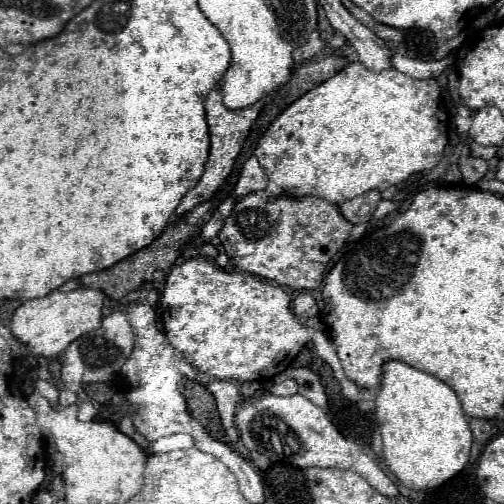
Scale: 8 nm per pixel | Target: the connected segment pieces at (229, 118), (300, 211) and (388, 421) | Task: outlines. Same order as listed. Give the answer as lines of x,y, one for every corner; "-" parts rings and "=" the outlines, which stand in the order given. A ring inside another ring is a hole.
220,85
208,93
208,97
206,97
206,121
208,121
208,133
210,133
210,157
206,163
206,171
200,177
200,181
196,183
196,187
186,191
186,195
178,203
176,209
178,216
192,210
198,203
202,203
206,199
212,199
219,191
231,174
235,160
243,147
244,139
249,136
260,109
262,109
262,99
252,103
250,107
242,107
242,109
226,107
222,103
222,87
=
258,191
238,199
232,215
220,229
218,239
224,247
224,253
234,259
242,271
290,285
292,289
312,291
322,285
328,263
334,253
344,247
350,229
352,225
336,211
332,203
324,199
292,199
=
388,359
382,365
382,379
374,403
382,429
384,461
406,487
436,487
466,467
473,443
469,419
456,393
444,381
400,359

